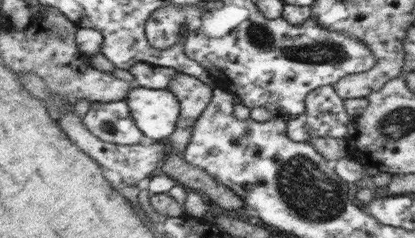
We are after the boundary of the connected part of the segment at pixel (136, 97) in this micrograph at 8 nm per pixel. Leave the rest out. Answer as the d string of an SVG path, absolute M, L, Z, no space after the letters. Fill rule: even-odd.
M133 87L125 100L130 105L131 118L149 139L165 141L175 131L181 109L177 96L167 88Z

